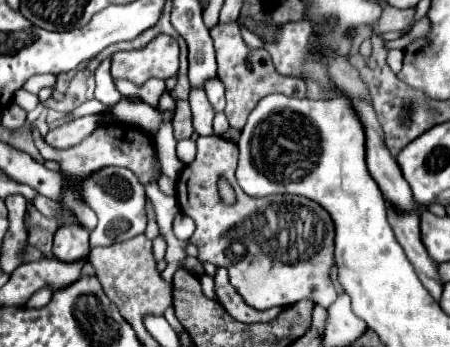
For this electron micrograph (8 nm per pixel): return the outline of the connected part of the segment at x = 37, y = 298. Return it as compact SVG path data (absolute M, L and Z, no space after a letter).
M46 286L33 294L25 306L28 308L41 308L50 302L52 295L52 288L50 286Z

